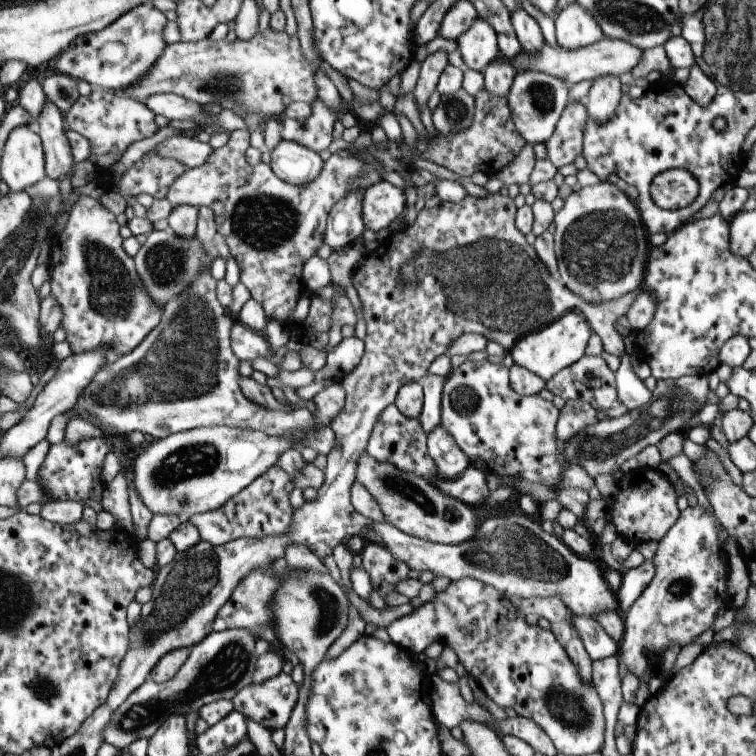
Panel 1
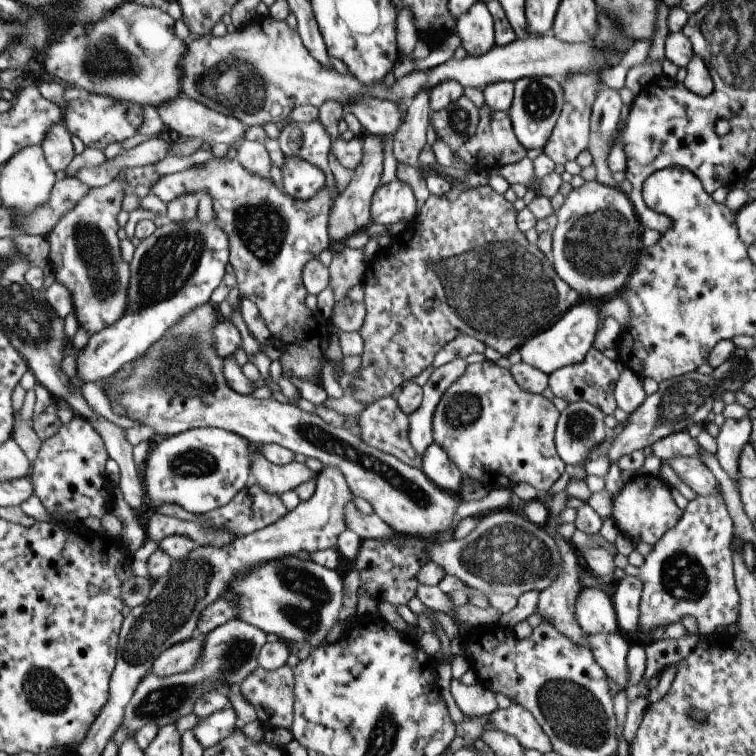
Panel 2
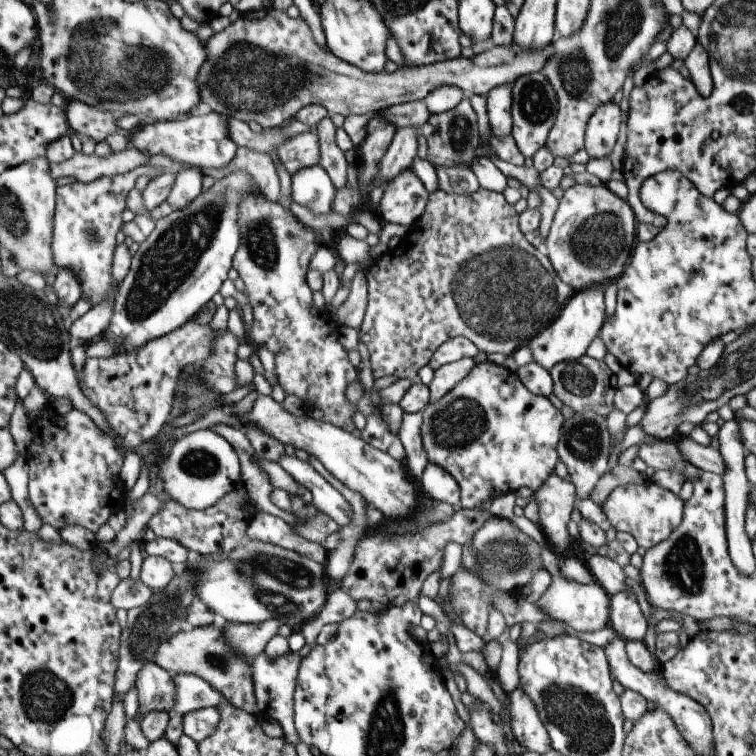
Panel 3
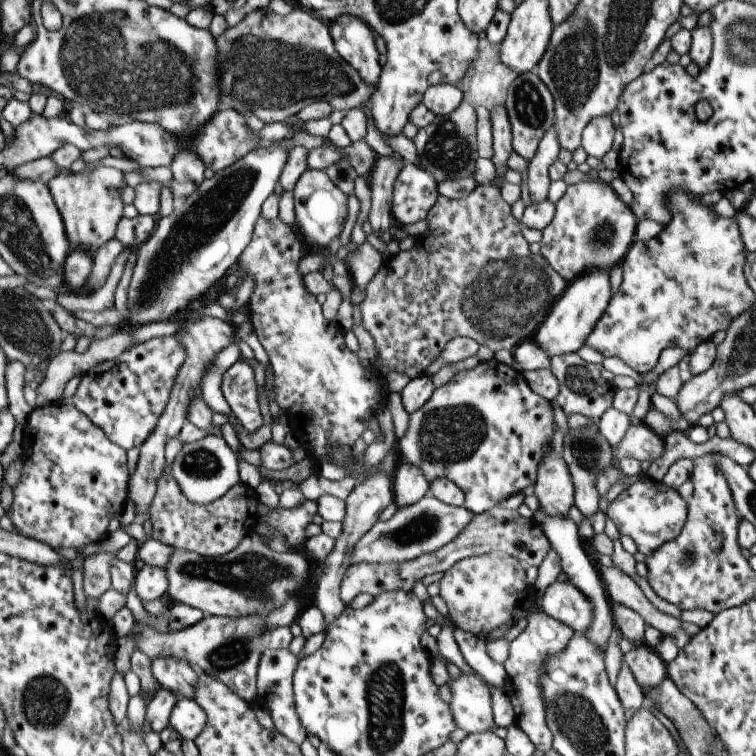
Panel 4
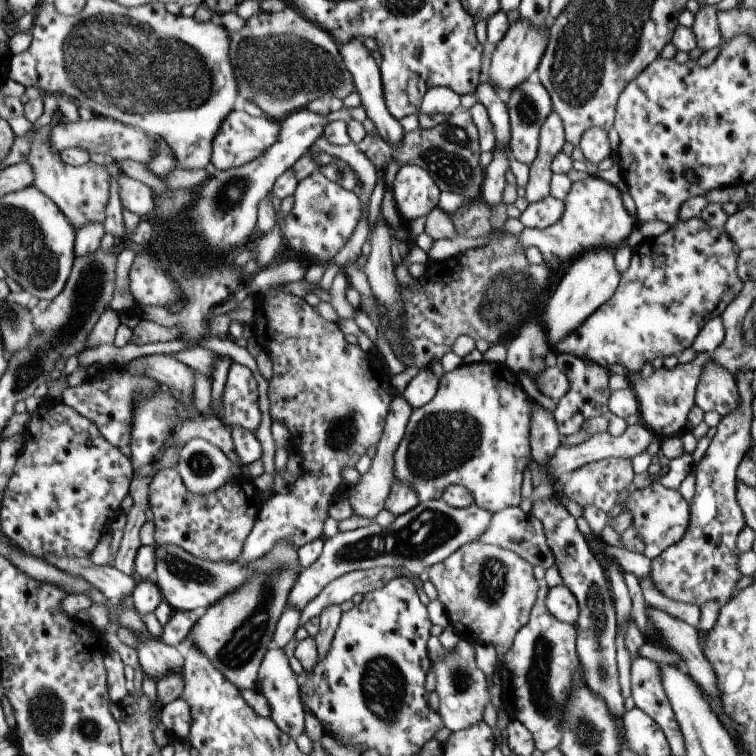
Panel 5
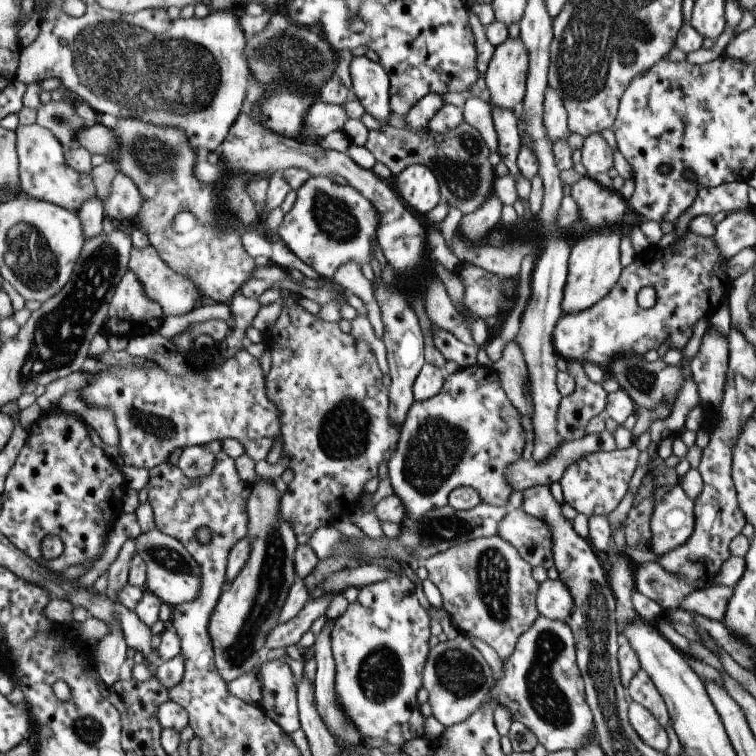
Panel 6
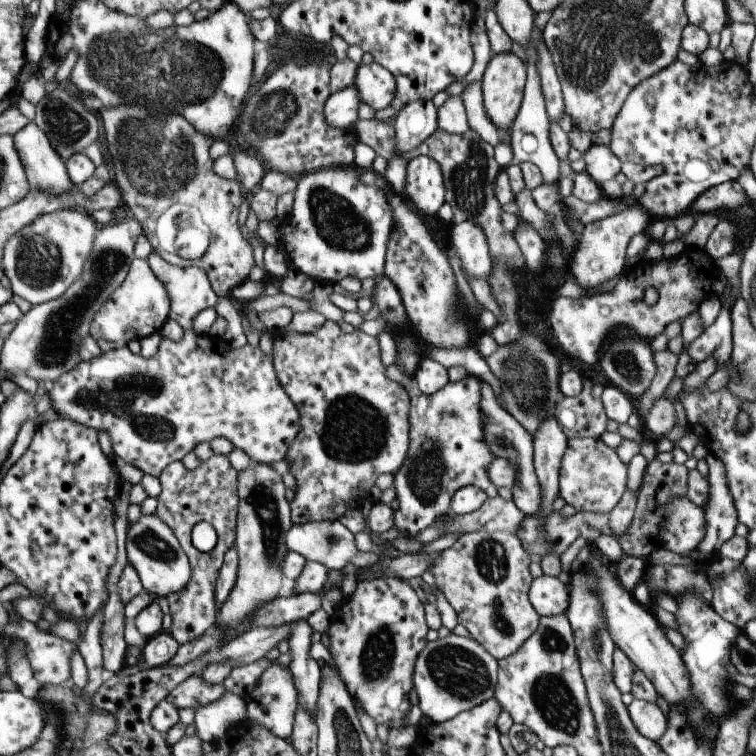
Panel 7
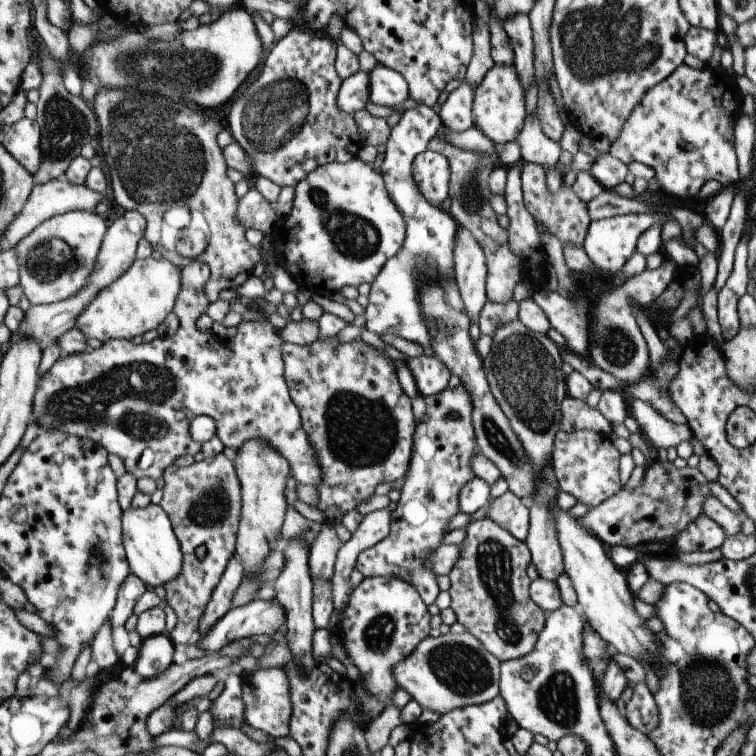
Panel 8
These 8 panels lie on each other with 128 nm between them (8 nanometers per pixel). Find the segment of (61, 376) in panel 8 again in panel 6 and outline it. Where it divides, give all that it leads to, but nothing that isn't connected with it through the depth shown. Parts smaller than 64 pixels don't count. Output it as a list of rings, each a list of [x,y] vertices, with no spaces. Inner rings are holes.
[[[151,245],[145,246],[141,250],[135,247],[131,248],[129,260],[127,260],[127,271],[133,272],[137,276],[141,290],[145,291],[147,300],[153,300],[155,304],[159,304],[165,317],[187,314],[204,301],[201,299],[197,286],[189,278],[171,272],[171,268],[159,258],[157,251]],[[237,350],[219,364],[191,367],[193,373],[173,376],[163,368],[112,366],[97,372],[79,389],[79,398],[91,408],[107,408],[115,416],[119,442],[112,451],[120,463],[135,468],[152,469],[165,463],[173,450],[211,440],[233,438],[241,442],[245,454],[257,462],[265,460],[275,438],[280,435],[279,412],[265,394],[265,377],[259,359]]]

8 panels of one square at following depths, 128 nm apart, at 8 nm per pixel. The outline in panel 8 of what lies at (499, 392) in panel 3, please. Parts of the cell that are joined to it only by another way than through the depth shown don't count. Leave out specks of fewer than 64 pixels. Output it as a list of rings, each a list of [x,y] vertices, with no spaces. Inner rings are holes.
[[[457,385],[453,388],[444,388],[437,394],[423,397],[425,403],[425,413],[421,419],[415,422],[411,446],[411,456],[409,456],[409,468],[403,476],[403,485],[400,490],[400,496],[395,504],[395,509],[390,512],[389,532],[387,536],[360,552],[357,555],[354,568],[357,569],[364,578],[371,576],[390,576],[400,578],[409,583],[421,597],[423,604],[434,602],[439,589],[433,572],[425,570],[423,564],[427,563],[431,552],[438,548],[445,536],[445,528],[453,514],[457,514],[457,494],[460,488],[474,477],[471,472],[471,458],[477,453],[478,437],[474,434],[471,424],[471,398],[469,392]]]

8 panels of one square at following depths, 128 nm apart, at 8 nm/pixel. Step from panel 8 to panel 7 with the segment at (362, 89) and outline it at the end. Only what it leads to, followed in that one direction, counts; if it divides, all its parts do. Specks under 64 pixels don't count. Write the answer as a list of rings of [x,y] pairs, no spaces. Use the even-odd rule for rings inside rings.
[[[347,86],[337,94],[330,94],[323,104],[323,118],[331,128],[347,128],[357,120],[357,107],[360,104],[355,86]]]

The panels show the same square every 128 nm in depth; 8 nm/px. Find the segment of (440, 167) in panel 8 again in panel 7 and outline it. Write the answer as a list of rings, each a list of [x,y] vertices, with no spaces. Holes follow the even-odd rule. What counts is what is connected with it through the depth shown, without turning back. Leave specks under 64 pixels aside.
[[[427,156],[406,161],[405,192],[406,200],[414,210],[428,219],[435,219],[445,192],[439,164]]]

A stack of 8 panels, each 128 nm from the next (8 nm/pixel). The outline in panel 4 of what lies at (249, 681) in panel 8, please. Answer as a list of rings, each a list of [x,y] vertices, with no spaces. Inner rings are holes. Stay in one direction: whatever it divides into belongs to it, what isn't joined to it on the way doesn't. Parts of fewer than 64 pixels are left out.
[[[288,649],[263,650],[256,671],[256,697],[253,703],[265,708],[276,732],[299,746],[306,740],[307,733],[299,723],[292,694],[292,675],[297,662],[296,656]]]

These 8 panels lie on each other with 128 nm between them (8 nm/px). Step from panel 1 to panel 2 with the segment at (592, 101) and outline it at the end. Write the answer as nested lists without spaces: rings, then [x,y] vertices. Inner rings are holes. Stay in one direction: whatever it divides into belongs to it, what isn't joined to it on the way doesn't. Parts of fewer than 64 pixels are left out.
[[[601,86],[594,99],[588,129],[587,152],[591,155],[592,166],[596,171],[595,181],[604,186],[617,188],[619,184],[611,177],[606,159],[612,144],[612,137],[618,131],[621,114],[621,100],[617,91]]]

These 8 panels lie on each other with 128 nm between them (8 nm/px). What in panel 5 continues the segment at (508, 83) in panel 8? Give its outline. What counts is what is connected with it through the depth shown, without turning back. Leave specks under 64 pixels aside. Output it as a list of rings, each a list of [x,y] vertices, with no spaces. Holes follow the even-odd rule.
[[[520,17],[514,24],[509,24],[503,37],[494,45],[488,69],[490,82],[503,91],[513,91],[535,74],[547,41],[547,28],[529,27]]]

